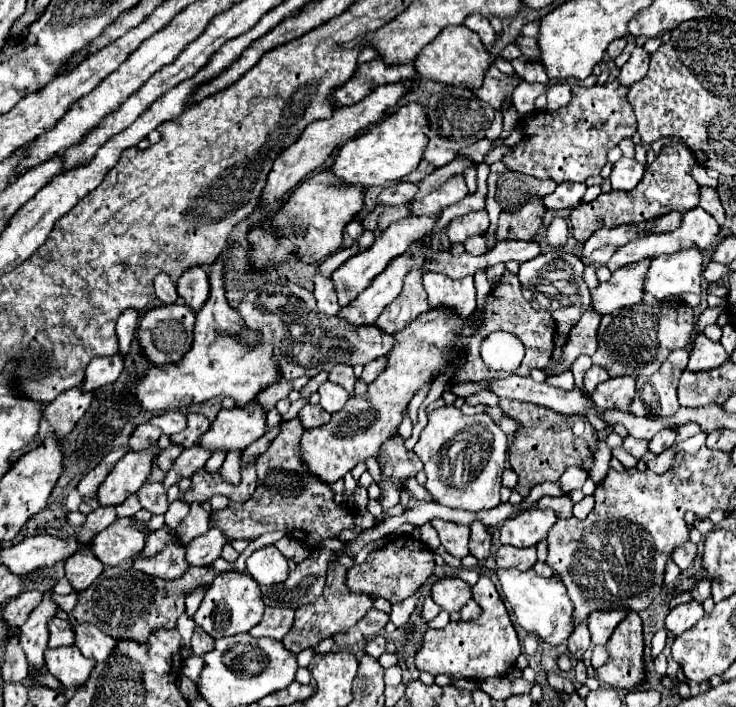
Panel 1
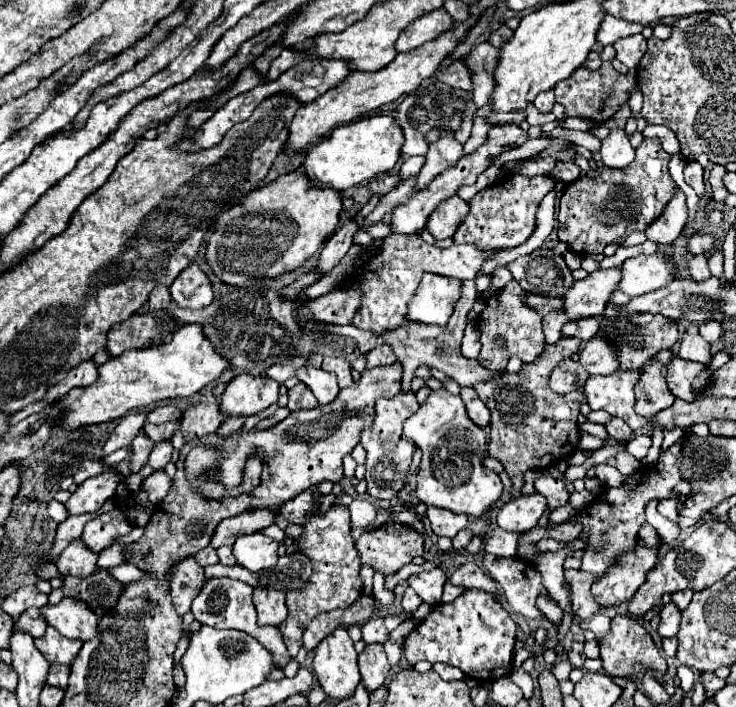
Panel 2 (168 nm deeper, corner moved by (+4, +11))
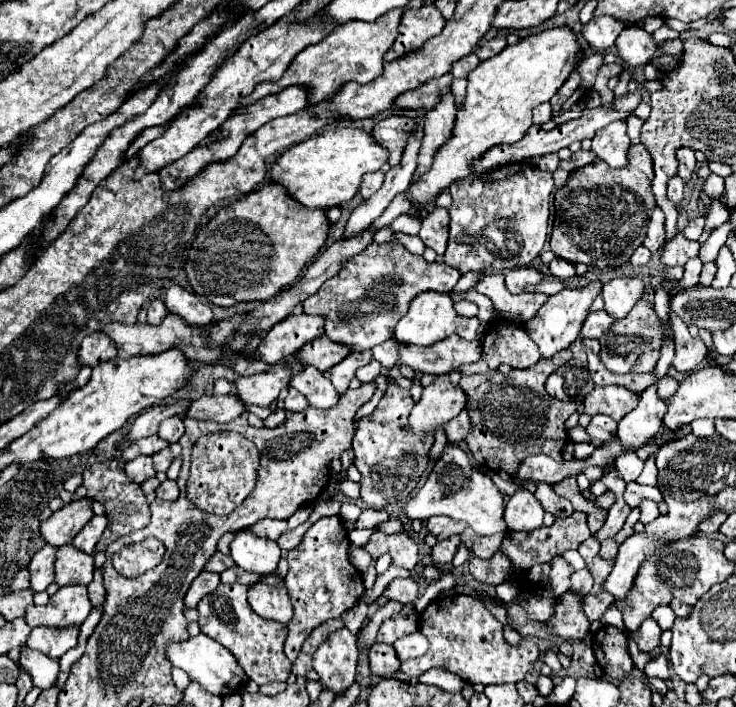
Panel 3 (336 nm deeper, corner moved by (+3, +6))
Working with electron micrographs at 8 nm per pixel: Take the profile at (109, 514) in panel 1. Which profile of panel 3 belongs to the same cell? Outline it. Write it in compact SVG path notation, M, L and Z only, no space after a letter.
M44 546L30 562L28 562L28 572L30 572L30 586L34 592L42 592L48 588L48 584L54 580L54 556L56 548L54 546Z

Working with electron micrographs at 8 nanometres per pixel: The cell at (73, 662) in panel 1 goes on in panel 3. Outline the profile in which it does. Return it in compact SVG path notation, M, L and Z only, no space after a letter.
M38 626L30 632L30 638L26 640L26 646L32 650L38 650L46 656L60 658L64 652L76 646L80 628L78 626L62 626L62 628L48 628Z

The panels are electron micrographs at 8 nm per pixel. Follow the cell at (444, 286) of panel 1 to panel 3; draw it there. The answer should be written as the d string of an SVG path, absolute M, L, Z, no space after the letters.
M422 292L412 300L412 304L408 308L408 314L396 324L394 338L400 344L418 344L418 346L432 346L432 344L444 340L450 334L458 334L458 336L470 341L476 338L476 330L479 329L479 325L481 325L481 322L477 316L465 317L456 314L454 302L450 300L448 294Z

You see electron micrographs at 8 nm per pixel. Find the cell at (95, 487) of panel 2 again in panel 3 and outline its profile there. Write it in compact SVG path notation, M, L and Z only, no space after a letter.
M82 498L78 502L66 504L62 510L52 512L52 516L40 522L40 536L50 546L64 546L70 544L72 538L84 528L84 524L94 516L90 510L92 500Z

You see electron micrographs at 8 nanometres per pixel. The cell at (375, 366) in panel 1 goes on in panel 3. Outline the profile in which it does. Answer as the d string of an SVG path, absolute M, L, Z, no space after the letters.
M456 334L428 348L400 344L400 364L434 376L458 370L462 364L478 362L478 358L482 358L482 344L478 340L462 340Z

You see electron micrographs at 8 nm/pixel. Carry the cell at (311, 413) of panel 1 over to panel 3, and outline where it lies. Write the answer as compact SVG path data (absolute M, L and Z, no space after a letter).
M290 388L290 390L288 390L288 396L286 396L286 400L284 400L286 412L298 412L298 410L304 410L306 406L308 406L306 398L304 398L298 390Z

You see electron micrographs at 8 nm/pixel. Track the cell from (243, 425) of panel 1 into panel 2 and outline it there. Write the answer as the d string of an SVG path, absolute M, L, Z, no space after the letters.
M237 375L221 395L219 411L223 417L249 417L277 403L279 383L267 377Z

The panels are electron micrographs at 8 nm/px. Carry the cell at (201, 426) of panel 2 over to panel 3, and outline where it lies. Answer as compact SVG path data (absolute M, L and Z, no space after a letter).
M236 394L228 396L202 396L194 400L186 412L190 418L212 420L212 422L230 422L244 412L244 404L238 402Z

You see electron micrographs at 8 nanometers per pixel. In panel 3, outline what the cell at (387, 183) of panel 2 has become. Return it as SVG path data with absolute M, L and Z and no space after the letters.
M378 170L374 174L366 174L366 178L362 178L362 186L360 186L360 194L362 198L370 198L384 182L384 170Z

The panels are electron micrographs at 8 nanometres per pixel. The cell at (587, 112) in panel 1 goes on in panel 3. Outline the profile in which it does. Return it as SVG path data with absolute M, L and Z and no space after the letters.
M594 52L592 56L586 56L586 58L582 60L582 64L578 66L578 72L580 72L580 76L582 76L582 86L584 86L584 84L588 84L588 86L594 84L596 72L598 72L598 68L602 66L602 58L604 58L602 52Z

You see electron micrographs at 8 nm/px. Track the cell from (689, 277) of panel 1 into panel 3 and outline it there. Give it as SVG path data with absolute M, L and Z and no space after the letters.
M616 278L602 286L602 298L604 298L604 310L614 320L626 318L626 314L632 310L632 306L642 298L644 292L644 280L640 278Z

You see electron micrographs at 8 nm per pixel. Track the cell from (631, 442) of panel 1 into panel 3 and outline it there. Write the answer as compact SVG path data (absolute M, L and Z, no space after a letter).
M594 416L594 418L590 420L590 424L586 426L586 432L588 432L590 438L608 442L608 440L614 438L616 422L614 422L612 418L606 418L606 416Z

